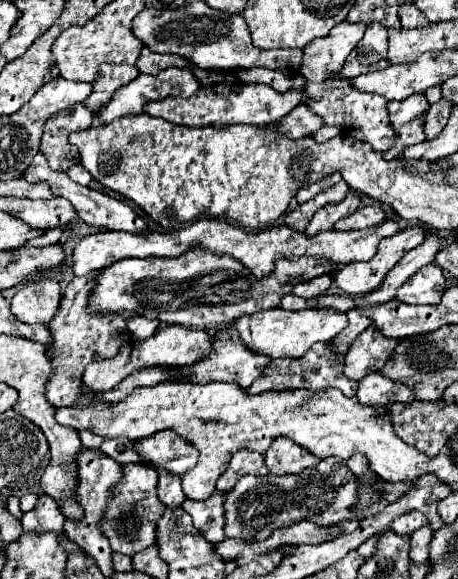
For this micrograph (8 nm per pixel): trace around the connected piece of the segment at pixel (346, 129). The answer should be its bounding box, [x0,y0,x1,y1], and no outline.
[300,23,394,153]

